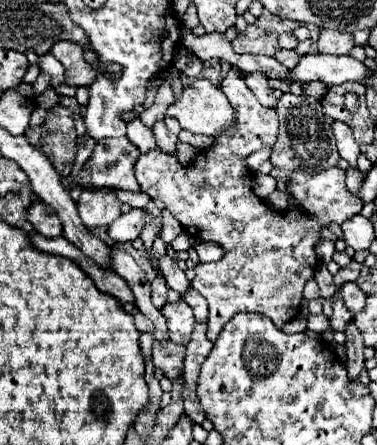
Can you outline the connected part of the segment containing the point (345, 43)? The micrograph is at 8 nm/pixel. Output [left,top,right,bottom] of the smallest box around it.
[317,30,355,54]

